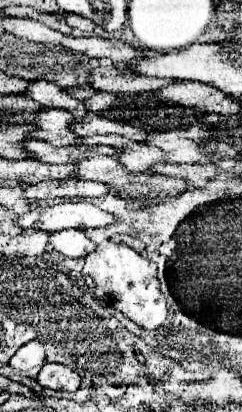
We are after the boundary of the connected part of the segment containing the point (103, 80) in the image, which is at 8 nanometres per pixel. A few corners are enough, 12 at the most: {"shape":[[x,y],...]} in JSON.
{"shape":[[106,58],[90,72],[98,92],[138,94],[174,80],[122,74]]}

